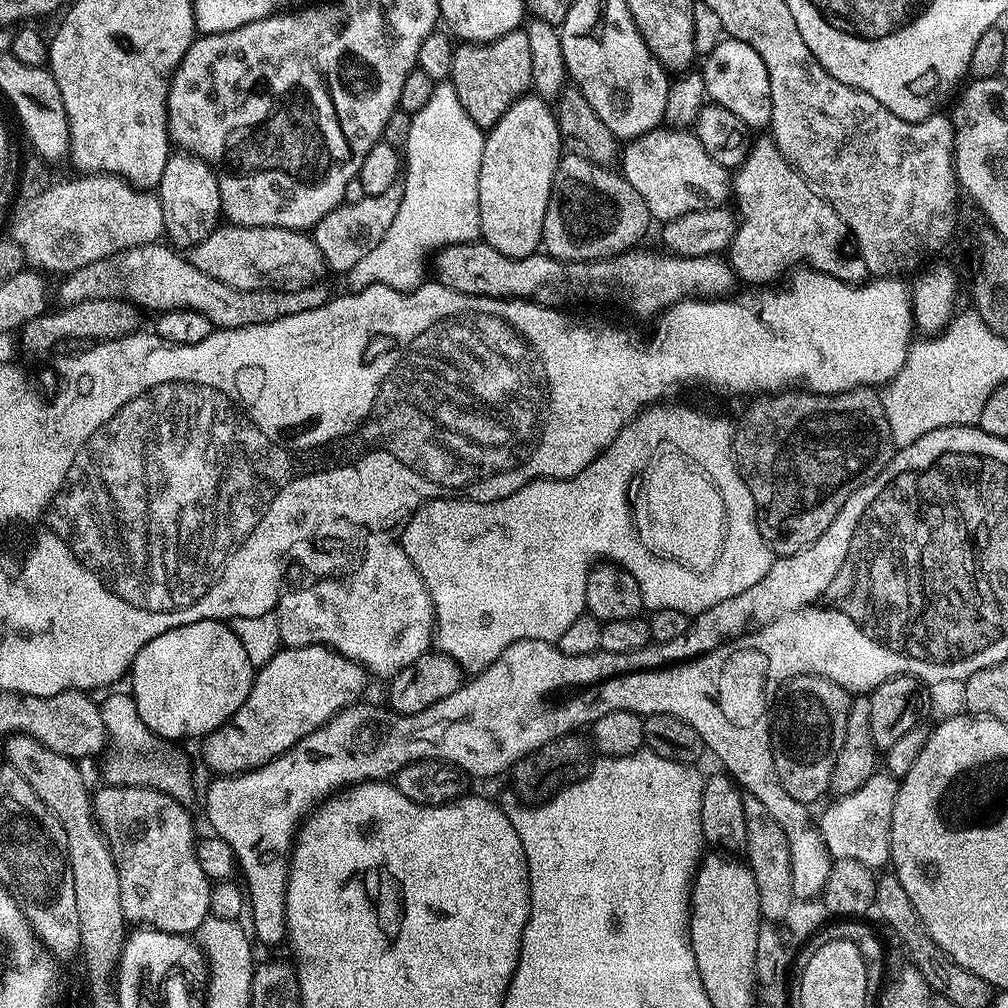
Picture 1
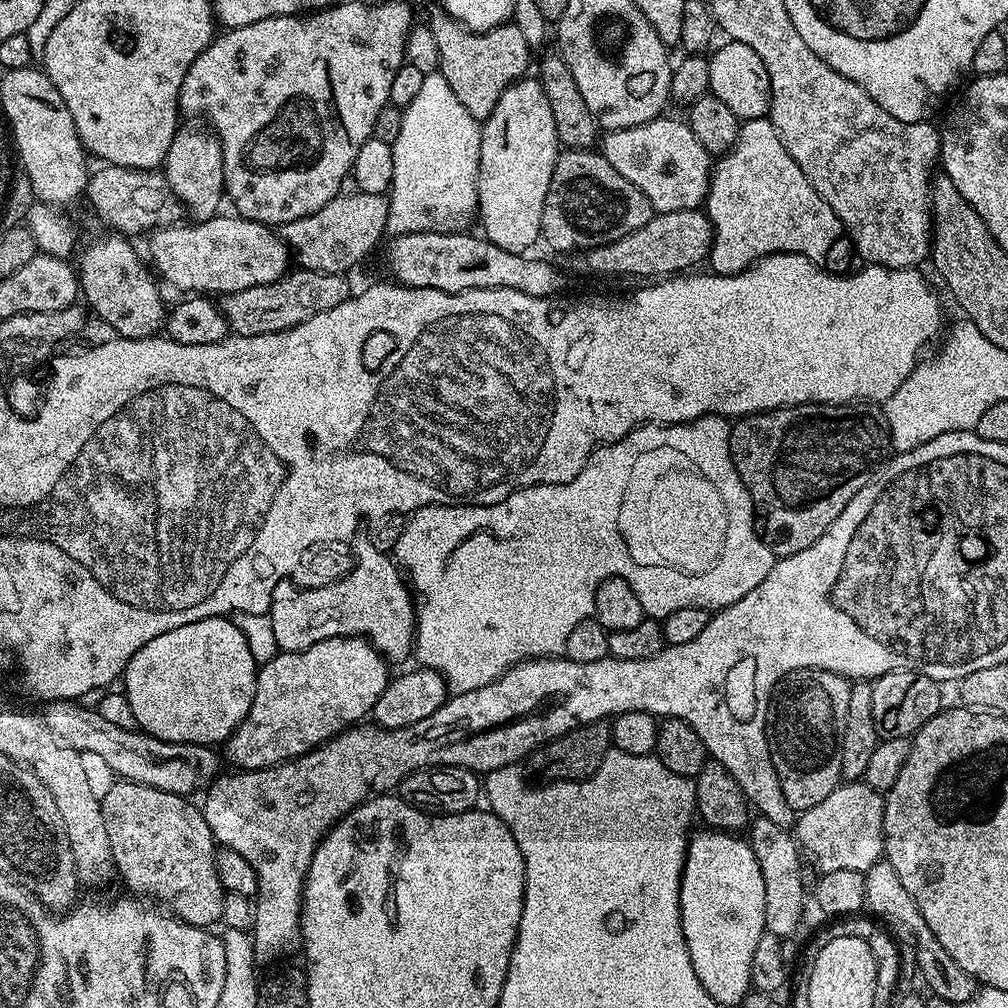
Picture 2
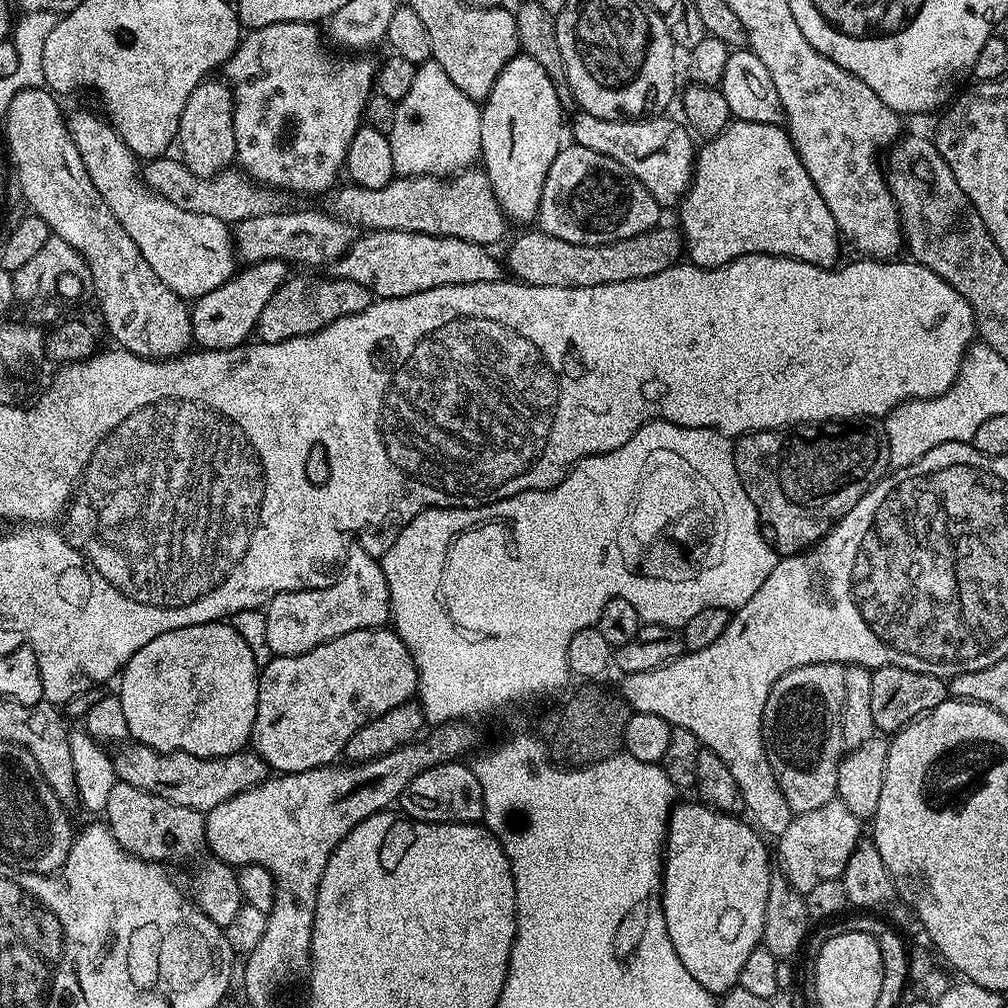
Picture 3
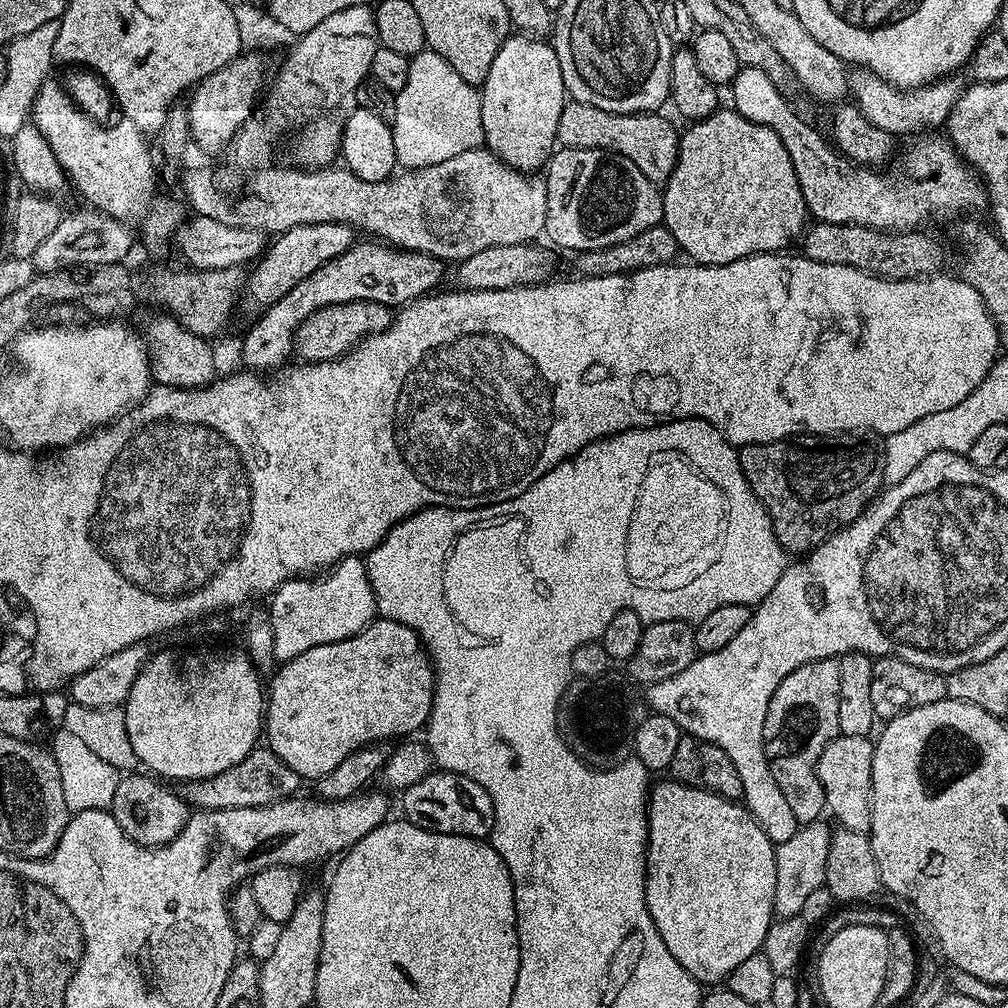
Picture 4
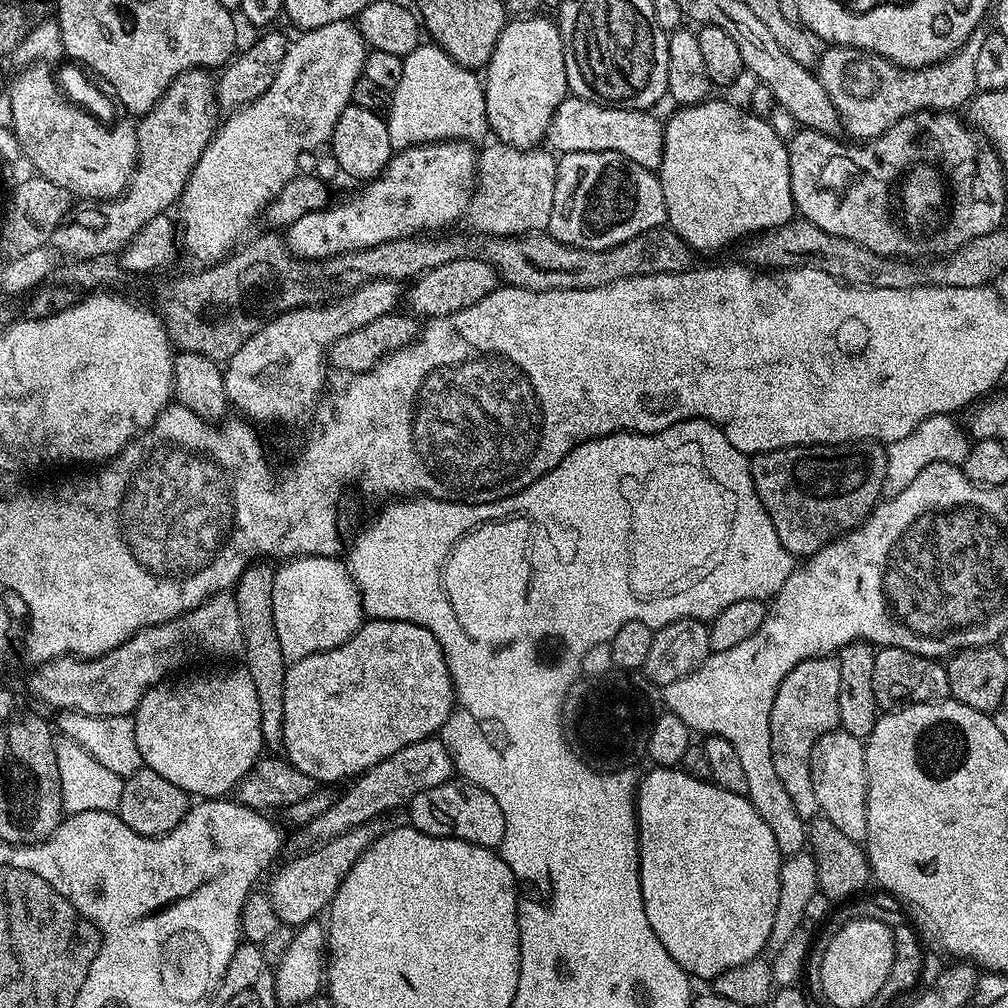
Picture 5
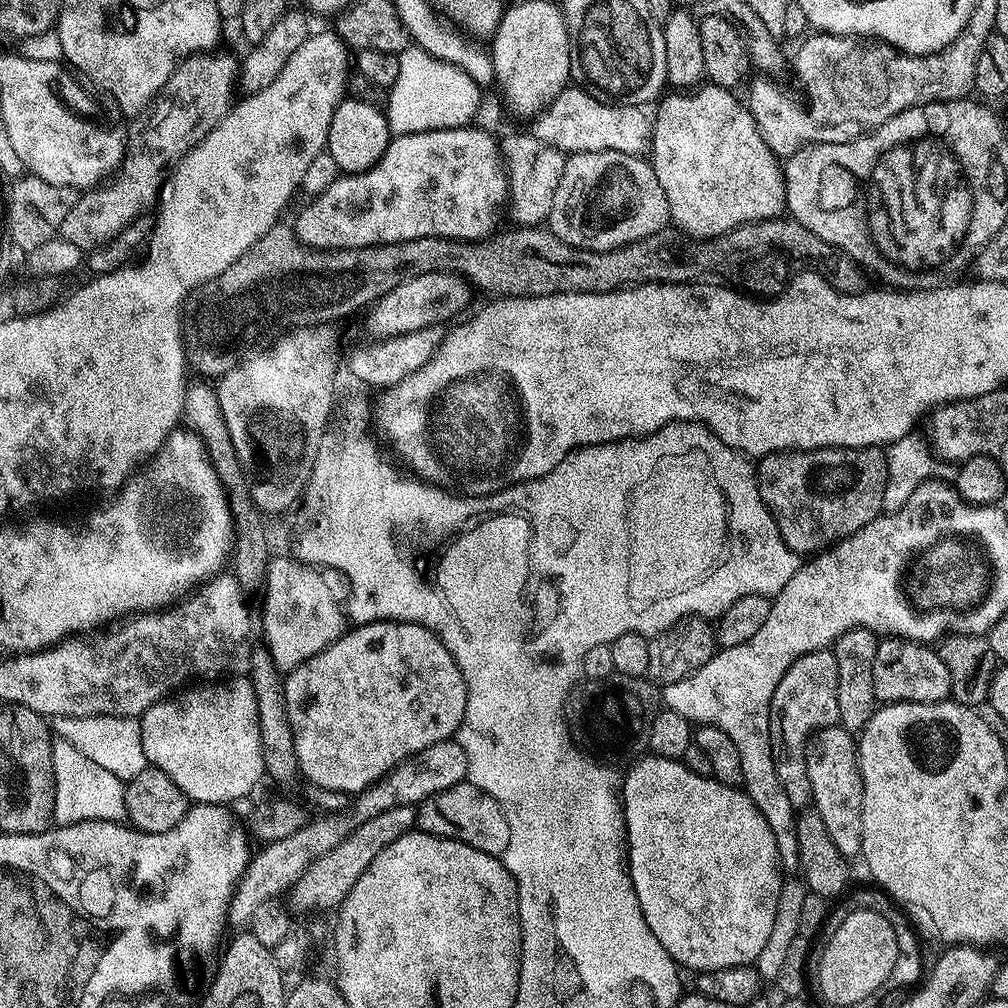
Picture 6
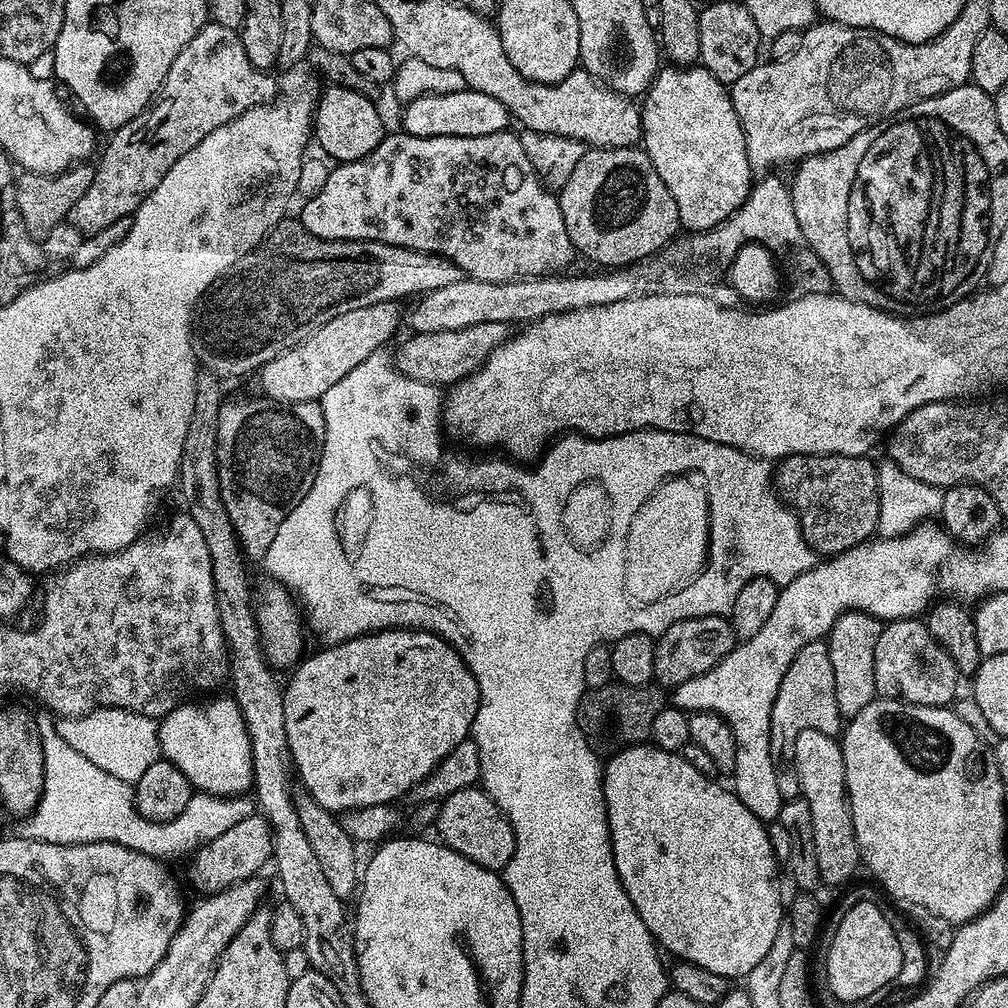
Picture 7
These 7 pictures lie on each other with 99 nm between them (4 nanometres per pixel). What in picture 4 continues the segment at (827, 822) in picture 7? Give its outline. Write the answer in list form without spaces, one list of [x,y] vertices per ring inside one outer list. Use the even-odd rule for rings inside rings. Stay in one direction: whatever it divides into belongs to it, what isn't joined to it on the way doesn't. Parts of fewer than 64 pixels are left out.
[[[835,736],[822,750],[816,767],[827,811],[839,827],[855,832],[867,833],[872,826],[872,746],[868,736]]]

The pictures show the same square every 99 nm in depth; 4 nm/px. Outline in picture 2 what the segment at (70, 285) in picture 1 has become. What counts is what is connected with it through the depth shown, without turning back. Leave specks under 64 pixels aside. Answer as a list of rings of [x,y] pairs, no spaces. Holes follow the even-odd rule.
[[[294,270],[283,279],[269,284],[250,286],[246,290],[226,292],[219,297],[220,313],[228,320],[229,329],[238,336],[257,336],[290,330],[322,310],[334,310],[350,295],[347,275],[339,272]],[[296,271],[296,272],[295,272]]]

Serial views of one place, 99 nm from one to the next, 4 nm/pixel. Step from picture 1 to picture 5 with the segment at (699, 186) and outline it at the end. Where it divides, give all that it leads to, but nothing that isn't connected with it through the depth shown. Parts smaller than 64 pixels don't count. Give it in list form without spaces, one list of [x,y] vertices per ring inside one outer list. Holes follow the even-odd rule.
[[[569,94],[554,110],[546,144],[556,154],[617,152],[630,158],[630,162],[638,162],[638,166],[656,170],[664,154],[664,124],[656,121],[652,114],[638,108],[608,108]]]

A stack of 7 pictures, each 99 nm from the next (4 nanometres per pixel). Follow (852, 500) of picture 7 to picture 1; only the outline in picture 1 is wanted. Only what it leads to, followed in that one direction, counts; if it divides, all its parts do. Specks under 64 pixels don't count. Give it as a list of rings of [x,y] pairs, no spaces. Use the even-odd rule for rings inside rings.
[[[875,387],[851,388],[832,396],[811,390],[792,391],[796,390],[757,395],[732,434],[736,469],[750,490],[750,498],[754,498],[758,530],[776,558],[794,554],[822,538],[830,522],[838,518],[838,510],[846,506],[846,498],[873,480],[894,455],[890,426]]]

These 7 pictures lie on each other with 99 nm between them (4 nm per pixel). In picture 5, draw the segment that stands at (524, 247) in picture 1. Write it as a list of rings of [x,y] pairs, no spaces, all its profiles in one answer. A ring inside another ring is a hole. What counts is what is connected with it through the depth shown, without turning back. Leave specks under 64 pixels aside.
[[[540,15],[505,23],[486,69],[488,77],[482,80],[491,135],[515,148],[537,147],[548,135],[554,110],[569,95],[560,29]]]

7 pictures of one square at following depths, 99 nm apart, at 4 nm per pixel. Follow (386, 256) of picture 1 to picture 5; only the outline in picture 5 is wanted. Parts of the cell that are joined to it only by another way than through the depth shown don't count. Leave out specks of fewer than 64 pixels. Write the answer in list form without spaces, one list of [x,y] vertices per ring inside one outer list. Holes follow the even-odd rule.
[[[421,42],[409,56],[404,57],[402,82],[390,92],[390,107],[386,113],[388,133],[393,149],[410,148],[414,144],[438,144],[441,142],[477,142],[489,135],[486,98],[481,77],[471,68],[458,66],[435,43]]]

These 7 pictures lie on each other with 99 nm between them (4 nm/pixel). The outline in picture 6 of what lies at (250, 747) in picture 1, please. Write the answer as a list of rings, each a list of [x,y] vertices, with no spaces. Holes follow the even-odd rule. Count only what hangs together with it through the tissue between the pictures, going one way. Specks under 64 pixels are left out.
[[[376,620],[373,624],[349,627],[329,648],[283,677],[301,777],[318,788],[359,794],[412,756],[438,742],[453,739],[466,714],[468,687],[464,678],[459,660],[421,624]]]

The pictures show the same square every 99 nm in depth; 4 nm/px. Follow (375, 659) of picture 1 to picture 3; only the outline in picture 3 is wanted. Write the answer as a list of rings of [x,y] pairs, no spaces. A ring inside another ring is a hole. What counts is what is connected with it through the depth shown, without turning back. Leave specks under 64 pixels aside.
[[[356,546],[349,547],[343,561],[342,561],[342,575],[336,579],[330,586],[325,588],[306,588],[303,592],[280,592],[277,594],[274,601],[274,609],[276,608],[276,620],[274,616],[274,652],[277,656],[297,656],[303,652],[309,652],[314,646],[319,644],[325,644],[330,642],[334,638],[342,638],[342,634],[350,634],[354,630],[359,628],[382,628],[389,623],[392,615],[392,602],[390,600],[390,590],[386,586],[386,574],[384,573],[384,565],[375,556],[371,556],[367,550],[367,547]]]

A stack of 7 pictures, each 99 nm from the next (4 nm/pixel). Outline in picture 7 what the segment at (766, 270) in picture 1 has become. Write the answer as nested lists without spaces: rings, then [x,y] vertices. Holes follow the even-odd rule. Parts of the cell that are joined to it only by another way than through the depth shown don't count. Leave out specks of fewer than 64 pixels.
[[[702,66],[661,67],[657,71],[656,77],[652,79],[652,83],[649,84],[647,92],[643,93],[642,96],[640,131],[642,133],[643,151],[648,153],[654,170],[658,170],[658,178],[662,178],[662,182],[666,182],[666,190],[670,190],[670,194],[674,198],[674,206],[678,206],[678,218],[680,219],[681,229],[693,233],[705,232],[711,228],[716,228],[730,214],[734,214],[734,210],[738,210],[742,206],[742,202],[746,202],[746,198],[751,192],[754,183],[754,173],[746,154],[746,138],[744,137],[742,126],[738,122],[738,114],[734,114],[734,102],[732,101],[731,91],[721,80],[714,78],[714,74],[710,74],[710,70],[706,70]]]

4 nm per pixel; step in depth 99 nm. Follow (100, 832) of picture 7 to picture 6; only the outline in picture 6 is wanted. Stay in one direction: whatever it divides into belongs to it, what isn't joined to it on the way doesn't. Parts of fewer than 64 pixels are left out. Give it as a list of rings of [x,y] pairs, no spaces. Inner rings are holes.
[[[59,738],[53,739],[52,769],[56,783],[52,814],[57,825],[81,824],[90,820],[117,823],[127,817],[125,783],[110,770],[99,766],[98,762],[91,761],[86,754],[79,753],[74,746],[70,746],[70,742]]]

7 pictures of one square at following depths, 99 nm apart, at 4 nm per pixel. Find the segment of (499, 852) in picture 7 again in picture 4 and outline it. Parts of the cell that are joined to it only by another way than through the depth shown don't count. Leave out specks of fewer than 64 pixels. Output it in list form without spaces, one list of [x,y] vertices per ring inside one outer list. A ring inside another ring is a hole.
[[[433,770],[427,776],[403,789],[403,819],[417,824],[431,832],[454,834],[455,836],[475,836],[488,838],[492,835],[492,827],[496,824],[494,806],[490,794],[478,786],[470,778],[458,775],[457,772]]]

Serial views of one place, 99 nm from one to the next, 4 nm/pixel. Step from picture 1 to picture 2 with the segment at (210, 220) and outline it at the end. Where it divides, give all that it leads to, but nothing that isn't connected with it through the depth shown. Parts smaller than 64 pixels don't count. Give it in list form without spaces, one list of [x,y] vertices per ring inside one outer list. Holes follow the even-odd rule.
[[[177,127],[162,165],[162,171],[170,182],[172,191],[186,205],[187,215],[189,212],[192,215],[189,217],[196,222],[217,215],[221,211],[220,203],[225,203],[226,200],[220,139],[215,132],[201,128]]]

